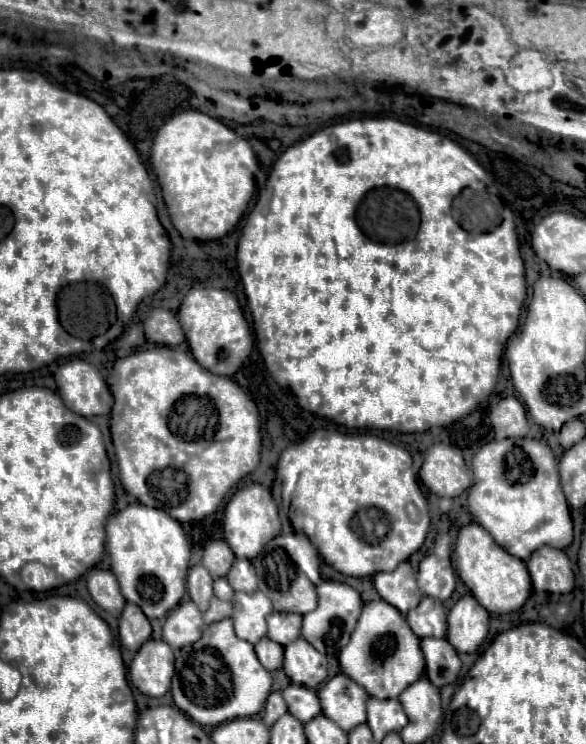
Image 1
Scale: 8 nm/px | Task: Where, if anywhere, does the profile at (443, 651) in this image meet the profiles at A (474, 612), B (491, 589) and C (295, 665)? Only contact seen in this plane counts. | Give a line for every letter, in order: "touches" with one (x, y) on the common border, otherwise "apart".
A: touches (452, 645)
B: apart
C: apart

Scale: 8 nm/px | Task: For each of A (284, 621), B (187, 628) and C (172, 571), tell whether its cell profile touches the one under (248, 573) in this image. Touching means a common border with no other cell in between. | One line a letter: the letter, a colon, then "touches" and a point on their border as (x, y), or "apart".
A: apart
B: apart
C: apart

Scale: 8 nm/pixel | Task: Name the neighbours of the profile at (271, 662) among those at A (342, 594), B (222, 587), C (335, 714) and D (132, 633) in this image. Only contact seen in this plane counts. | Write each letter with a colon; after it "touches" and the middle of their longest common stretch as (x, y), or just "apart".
A: apart
B: apart
C: apart
D: apart

